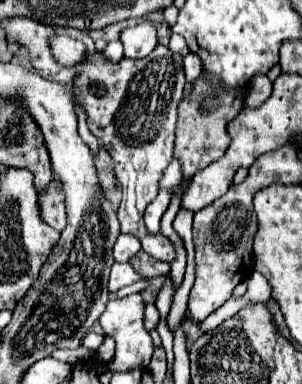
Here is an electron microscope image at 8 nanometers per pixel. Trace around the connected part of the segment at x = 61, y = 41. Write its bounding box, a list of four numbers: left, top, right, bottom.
[52,36,86,66]

